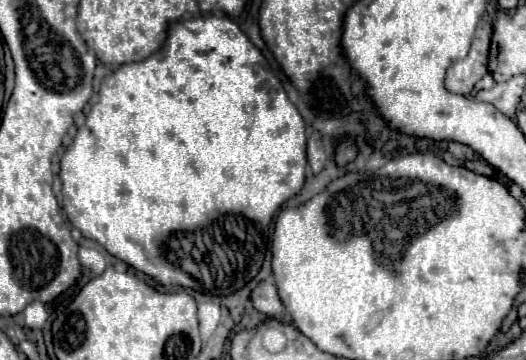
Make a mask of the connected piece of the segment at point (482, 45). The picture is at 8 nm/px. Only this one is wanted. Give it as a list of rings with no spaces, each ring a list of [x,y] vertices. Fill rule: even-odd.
[[[480,22],[476,30],[476,38],[466,58],[454,62],[446,74],[446,88],[456,94],[468,96],[474,84],[488,74],[488,48],[490,48],[492,26],[488,22]]]

